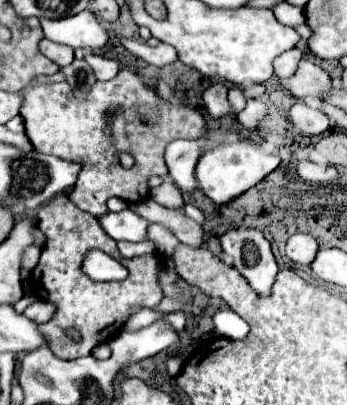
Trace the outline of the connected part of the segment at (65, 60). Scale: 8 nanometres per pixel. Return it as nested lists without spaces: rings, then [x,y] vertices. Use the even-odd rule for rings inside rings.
[[[46,37],[40,41],[40,53],[46,55],[50,61],[54,61],[58,67],[66,67],[74,59],[74,49],[72,47],[54,43],[54,41],[46,39]]]

